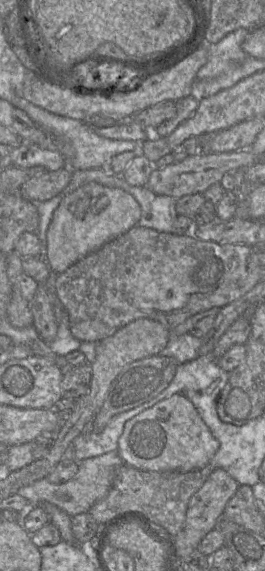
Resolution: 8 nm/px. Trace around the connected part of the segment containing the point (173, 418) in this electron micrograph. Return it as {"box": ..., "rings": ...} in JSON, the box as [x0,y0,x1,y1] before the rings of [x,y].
{"box":[118,394,219,472],"rings":[[[173,394],[125,423],[118,453],[124,464],[138,470],[188,472],[210,464],[219,446],[192,402],[182,394]]]}

